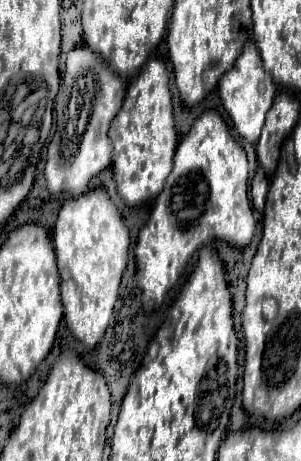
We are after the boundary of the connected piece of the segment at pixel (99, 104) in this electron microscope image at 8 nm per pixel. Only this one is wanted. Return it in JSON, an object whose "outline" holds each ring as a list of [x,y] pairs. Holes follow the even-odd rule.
{"outline":[[[84,44],[68,52],[66,58],[66,72],[60,82],[60,92],[56,98],[56,126],[54,134],[48,146],[48,160],[44,168],[46,176],[46,186],[52,194],[62,194],[68,192],[72,196],[84,194],[90,186],[90,180],[96,178],[112,160],[112,144],[108,138],[108,128],[112,118],[118,114],[118,108],[122,106],[126,94],[126,84],[110,72],[108,64],[96,54],[90,52]],[[72,92],[82,92],[86,94],[86,130],[64,130],[66,128],[66,114],[70,96]]]}

